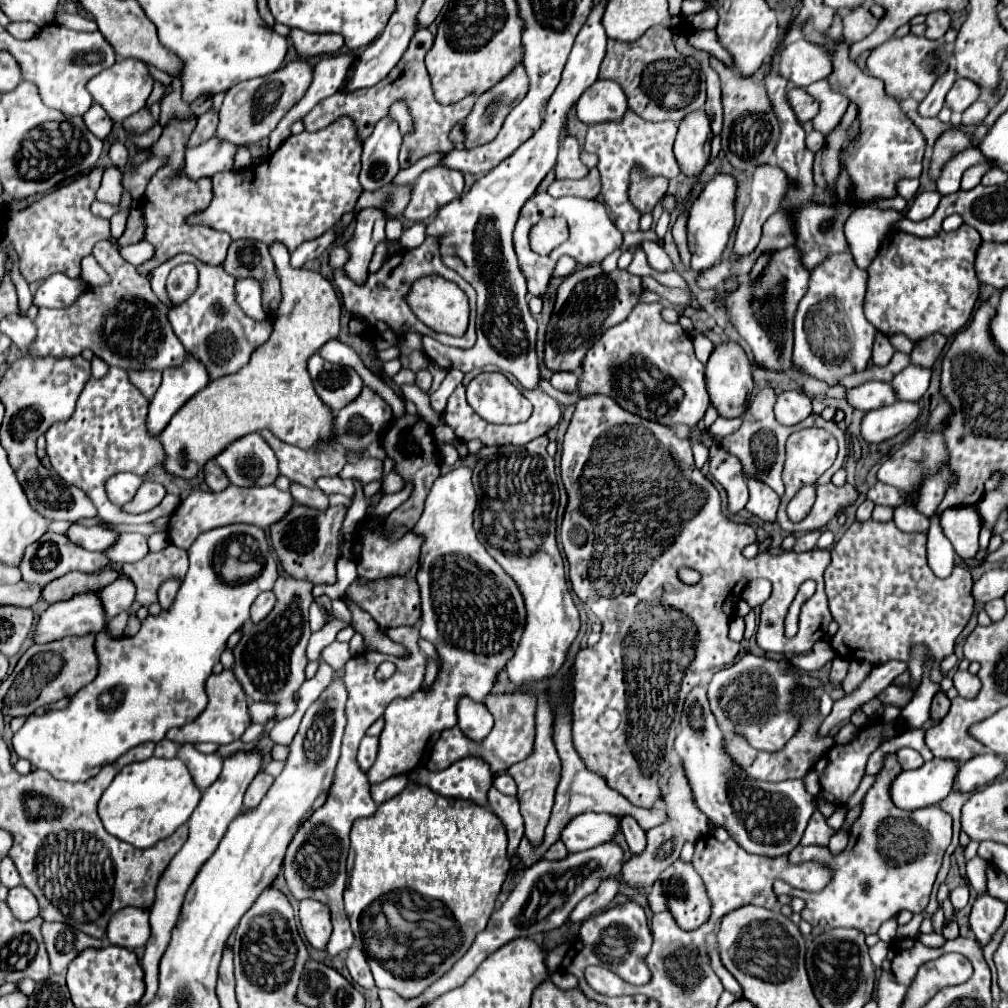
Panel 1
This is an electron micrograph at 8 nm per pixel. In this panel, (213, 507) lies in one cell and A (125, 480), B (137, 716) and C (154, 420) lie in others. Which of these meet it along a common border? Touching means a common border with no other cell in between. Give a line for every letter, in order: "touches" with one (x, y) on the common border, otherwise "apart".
A: apart
B: touches (228, 525)
C: apart

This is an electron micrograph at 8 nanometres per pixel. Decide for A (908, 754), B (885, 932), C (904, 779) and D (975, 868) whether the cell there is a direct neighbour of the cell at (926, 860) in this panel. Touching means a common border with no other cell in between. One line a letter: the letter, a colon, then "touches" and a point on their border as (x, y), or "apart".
A: touches (898, 761)
B: touches (883, 922)
C: touches (899, 806)
D: apart

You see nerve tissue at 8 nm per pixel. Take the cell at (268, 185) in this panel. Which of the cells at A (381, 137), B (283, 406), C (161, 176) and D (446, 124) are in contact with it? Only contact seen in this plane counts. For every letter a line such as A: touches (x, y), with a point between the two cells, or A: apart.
A: touches (360, 168)
B: touches (282, 243)
C: touches (201, 210)
D: touches (337, 120)

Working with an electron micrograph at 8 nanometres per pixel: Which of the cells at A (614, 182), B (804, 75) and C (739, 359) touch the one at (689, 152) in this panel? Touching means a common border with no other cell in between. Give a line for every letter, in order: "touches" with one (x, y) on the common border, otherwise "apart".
A: touches (673, 151)
B: apart
C: apart

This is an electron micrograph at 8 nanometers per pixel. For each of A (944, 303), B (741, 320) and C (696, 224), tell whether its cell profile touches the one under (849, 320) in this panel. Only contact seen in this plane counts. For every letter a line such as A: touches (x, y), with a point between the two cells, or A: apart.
A: touches (863, 303)
B: touches (794, 316)
C: apart

